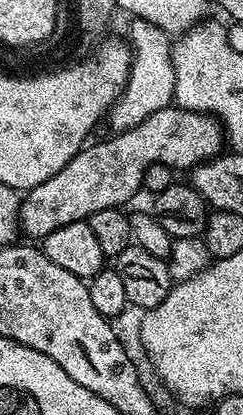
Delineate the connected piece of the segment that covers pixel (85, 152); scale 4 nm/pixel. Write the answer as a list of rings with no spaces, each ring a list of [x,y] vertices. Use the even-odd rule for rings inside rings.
[[[168,107],[149,115],[132,129],[111,135],[108,141],[88,144],[53,179],[26,190],[19,206],[22,232],[31,237],[48,237],[65,223],[87,221],[97,211],[126,206],[126,201],[143,189],[143,176],[153,163],[165,163],[173,171],[190,171],[202,161],[211,161],[225,149],[223,126],[206,113]]]

